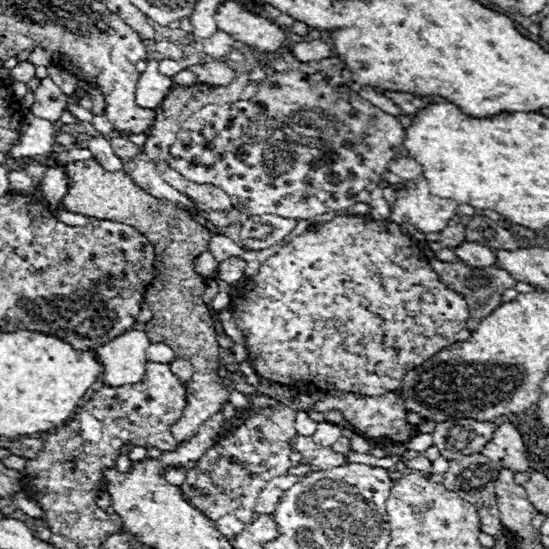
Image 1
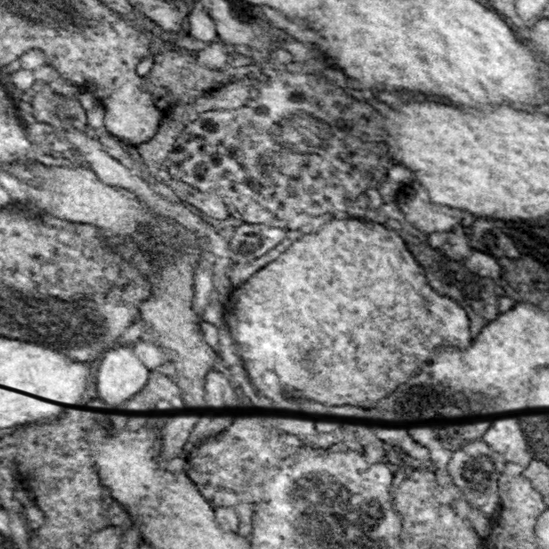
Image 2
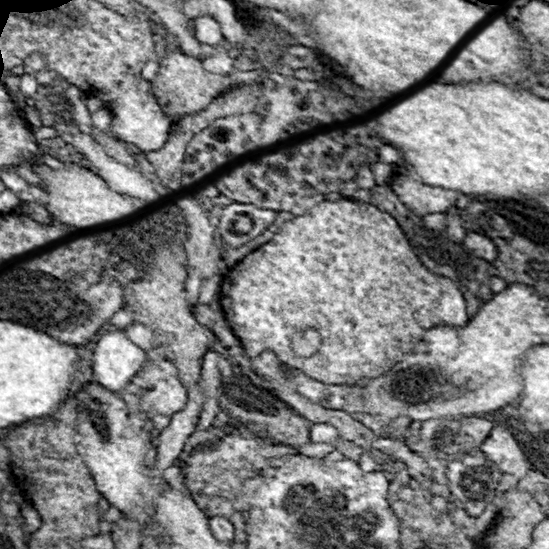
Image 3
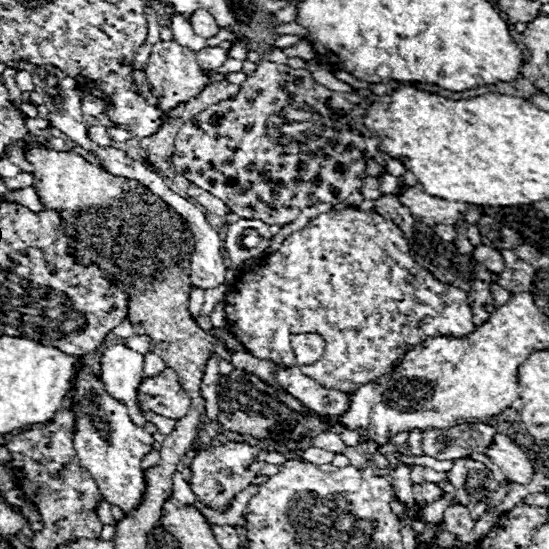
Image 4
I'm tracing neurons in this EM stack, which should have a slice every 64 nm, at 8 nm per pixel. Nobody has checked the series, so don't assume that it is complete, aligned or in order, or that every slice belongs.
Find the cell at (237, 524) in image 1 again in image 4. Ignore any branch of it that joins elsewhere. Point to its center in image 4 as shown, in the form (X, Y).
(227, 535)

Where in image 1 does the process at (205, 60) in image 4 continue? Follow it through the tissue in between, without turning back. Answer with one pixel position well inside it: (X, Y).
(219, 45)

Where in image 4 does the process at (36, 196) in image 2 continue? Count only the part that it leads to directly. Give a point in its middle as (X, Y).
(24, 180)

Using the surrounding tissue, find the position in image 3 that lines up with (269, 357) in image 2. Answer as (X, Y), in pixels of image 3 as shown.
(267, 337)

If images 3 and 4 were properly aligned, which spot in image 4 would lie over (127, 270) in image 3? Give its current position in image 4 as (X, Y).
(135, 283)

